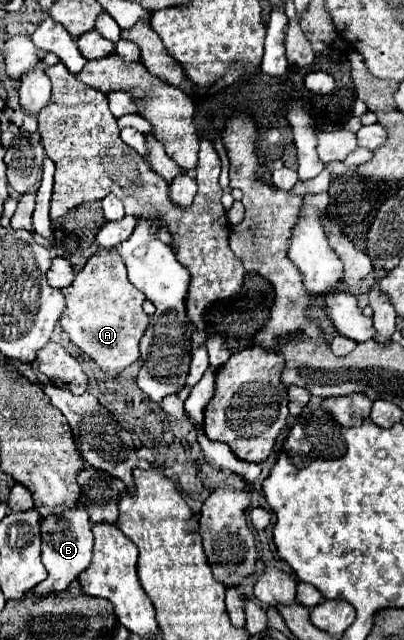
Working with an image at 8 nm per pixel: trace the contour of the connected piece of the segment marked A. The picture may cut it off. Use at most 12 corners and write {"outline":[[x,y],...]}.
{"outline":[[100,249],[62,289],[62,345],[88,377],[140,357],[146,297]]}

